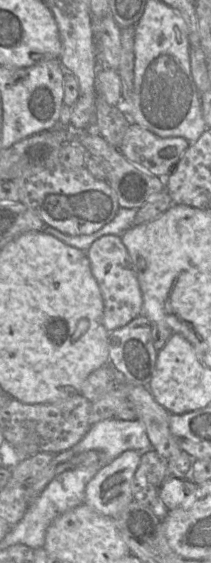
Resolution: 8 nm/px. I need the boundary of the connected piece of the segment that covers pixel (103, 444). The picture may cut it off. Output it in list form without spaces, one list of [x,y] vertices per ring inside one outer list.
[[[110,418],[91,425],[85,436],[71,450],[75,454],[100,450],[110,460],[114,460],[127,450],[136,450],[142,456],[154,448],[142,420]]]

